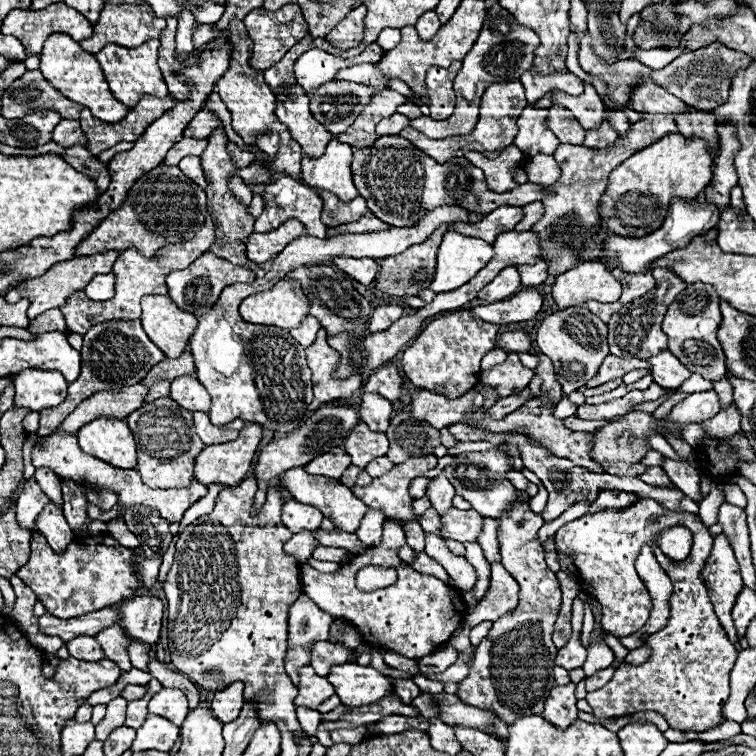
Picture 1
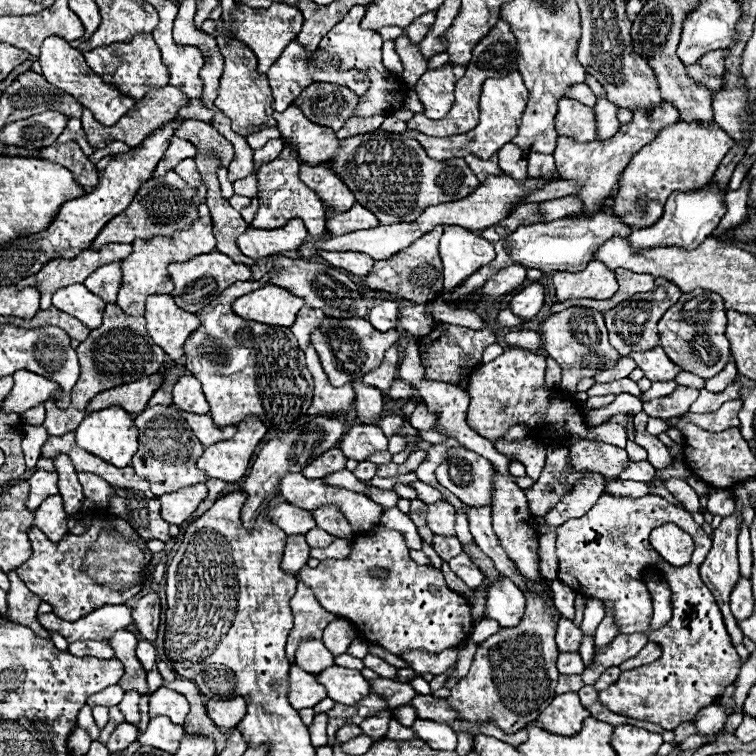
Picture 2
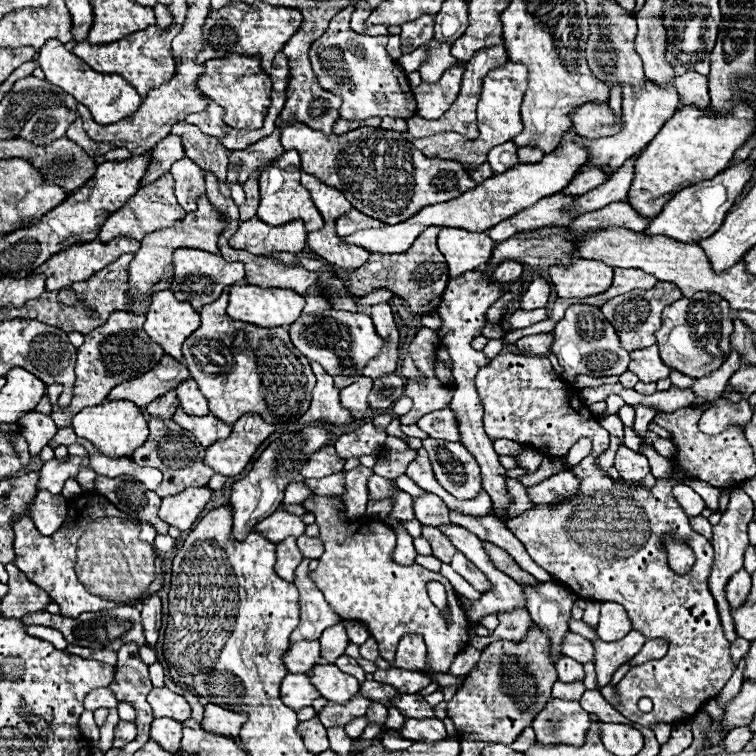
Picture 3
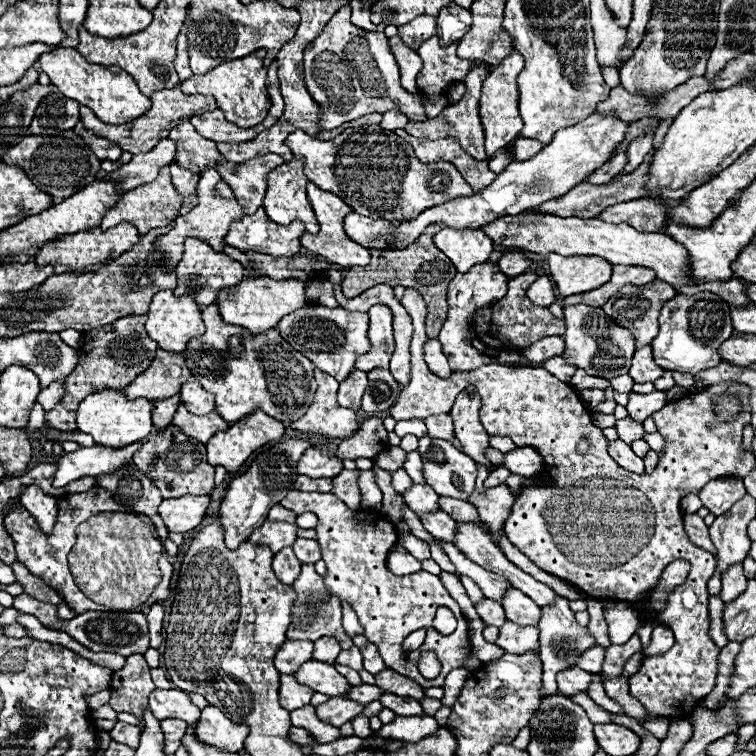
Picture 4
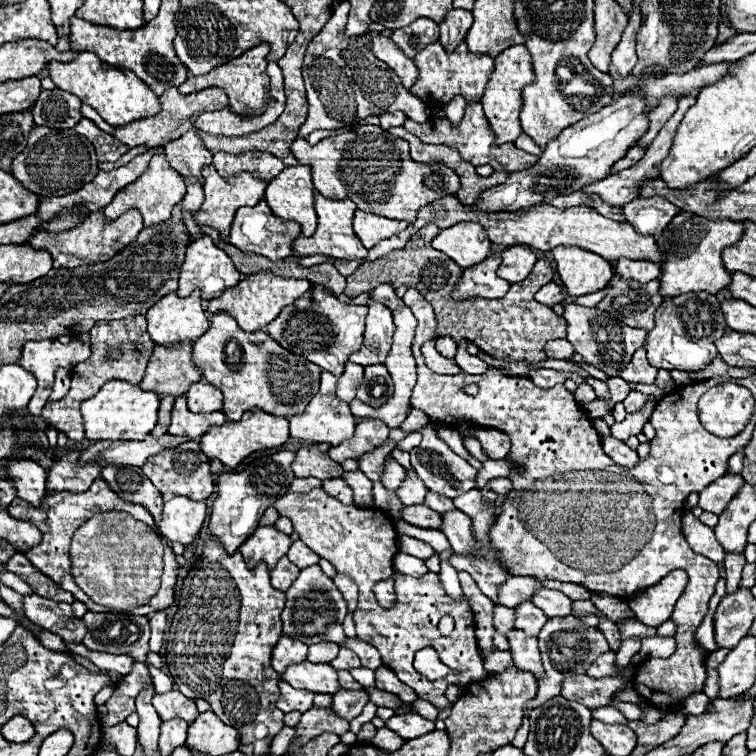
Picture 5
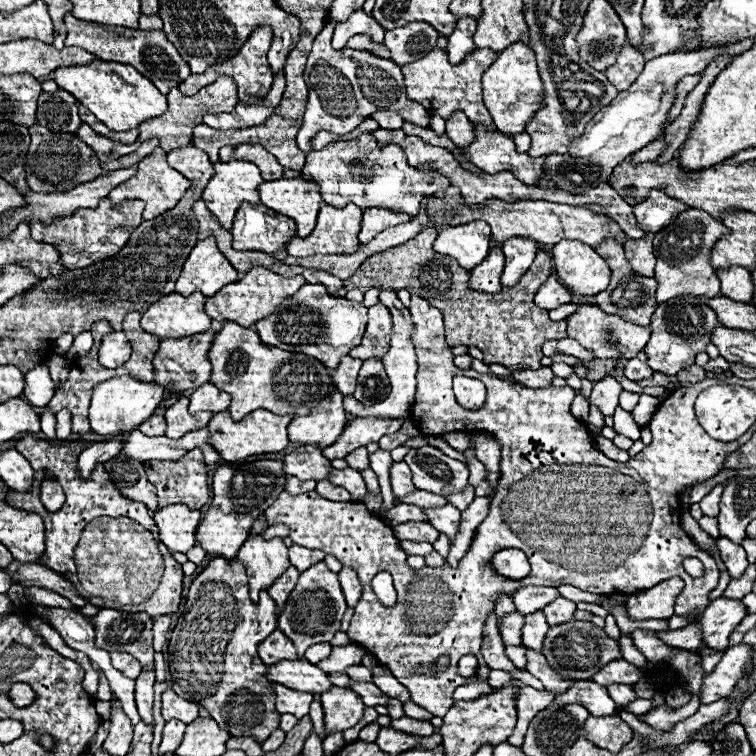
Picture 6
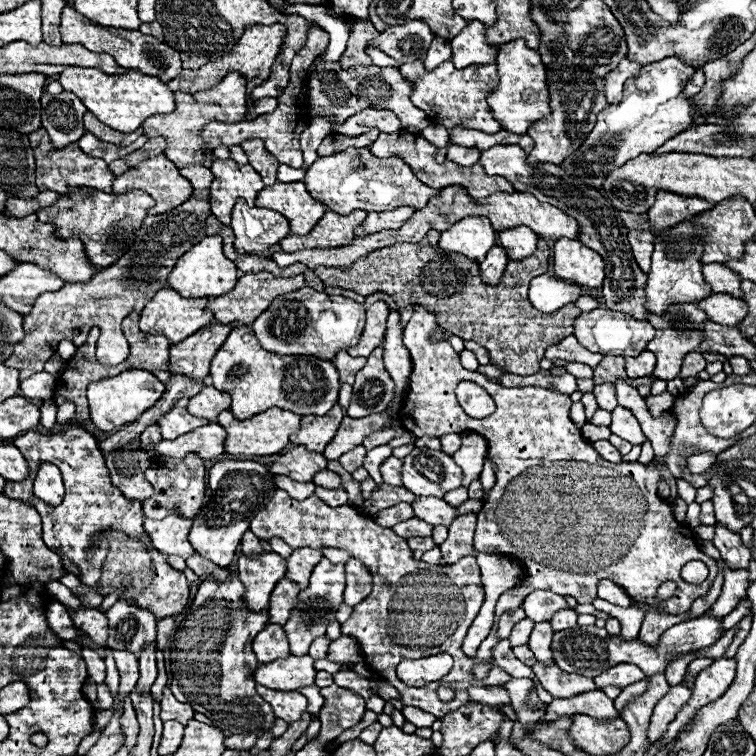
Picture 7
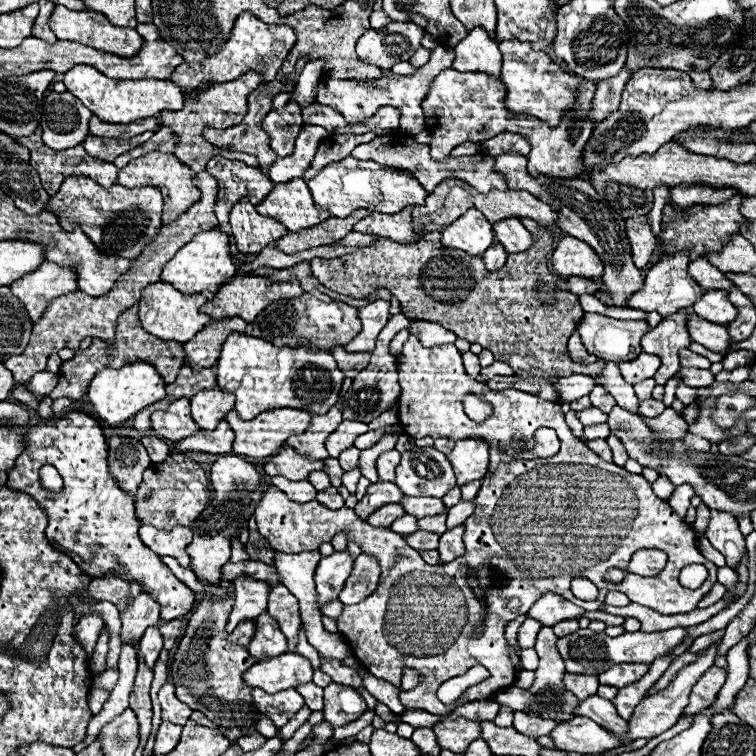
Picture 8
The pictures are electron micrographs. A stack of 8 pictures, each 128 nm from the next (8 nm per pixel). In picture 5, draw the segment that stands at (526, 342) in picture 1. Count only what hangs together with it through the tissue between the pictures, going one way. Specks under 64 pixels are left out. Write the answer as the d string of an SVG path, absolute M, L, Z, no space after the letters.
M550 340L544 344L544 352L548 358L556 358L556 360L568 360L574 350L572 350L572 344L568 340Z

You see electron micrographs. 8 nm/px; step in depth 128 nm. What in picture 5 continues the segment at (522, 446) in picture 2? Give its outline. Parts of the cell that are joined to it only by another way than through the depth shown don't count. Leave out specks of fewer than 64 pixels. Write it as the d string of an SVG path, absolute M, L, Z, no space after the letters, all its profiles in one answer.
M480 430L478 440L482 442L484 452L492 458L506 458L510 452L510 438L506 434L500 434L498 430Z

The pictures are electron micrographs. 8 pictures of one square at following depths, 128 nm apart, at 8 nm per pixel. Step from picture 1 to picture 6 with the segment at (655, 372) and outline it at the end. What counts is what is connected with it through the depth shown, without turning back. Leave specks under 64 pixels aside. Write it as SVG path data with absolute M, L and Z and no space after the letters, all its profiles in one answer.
M640 352L636 358L630 358L630 360L626 362L624 374L626 374L630 380L638 382L638 380L644 380L644 378L652 378L654 370L646 364L646 354Z

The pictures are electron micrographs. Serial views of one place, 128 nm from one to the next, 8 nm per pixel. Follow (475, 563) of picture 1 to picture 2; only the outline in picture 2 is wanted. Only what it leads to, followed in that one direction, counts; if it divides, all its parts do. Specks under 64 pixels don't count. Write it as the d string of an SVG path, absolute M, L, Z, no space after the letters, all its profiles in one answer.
M460 510L457 511L455 532L464 547L472 542L473 537L469 532L468 516L466 516L464 510L462 510L462 512L460 512Z

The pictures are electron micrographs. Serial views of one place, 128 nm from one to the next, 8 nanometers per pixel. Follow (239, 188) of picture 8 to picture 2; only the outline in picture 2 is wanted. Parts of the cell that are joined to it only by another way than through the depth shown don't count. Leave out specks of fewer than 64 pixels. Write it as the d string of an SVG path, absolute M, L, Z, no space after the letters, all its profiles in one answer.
M204 202L198 206L198 216L200 218L192 224L188 232L180 232L172 238L156 236L152 240L132 242L132 254L122 260L122 286L120 286L118 300L116 300L116 306L120 306L124 314L144 316L144 298L148 298L148 294L170 294L172 292L174 286L170 284L170 276L166 270L170 262L188 262L190 258L200 256L200 254L210 254L216 248L216 242L212 236L210 212Z

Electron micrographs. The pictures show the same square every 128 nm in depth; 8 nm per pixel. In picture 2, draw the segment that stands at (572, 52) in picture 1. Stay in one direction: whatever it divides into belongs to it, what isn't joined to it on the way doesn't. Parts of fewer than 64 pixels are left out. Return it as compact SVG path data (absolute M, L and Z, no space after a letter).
M580 83L567 88L566 97L580 101L593 108L596 105L597 97L585 83Z

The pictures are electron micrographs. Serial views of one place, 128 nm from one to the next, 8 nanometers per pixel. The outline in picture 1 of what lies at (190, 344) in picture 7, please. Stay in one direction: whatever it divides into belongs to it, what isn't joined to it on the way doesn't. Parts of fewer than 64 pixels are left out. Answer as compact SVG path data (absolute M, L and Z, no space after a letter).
M126 386L120 390L104 390L86 398L76 406L76 410L56 428L56 434L64 432L74 436L84 424L106 416L106 418L126 418L132 410L140 408L146 398L146 386Z

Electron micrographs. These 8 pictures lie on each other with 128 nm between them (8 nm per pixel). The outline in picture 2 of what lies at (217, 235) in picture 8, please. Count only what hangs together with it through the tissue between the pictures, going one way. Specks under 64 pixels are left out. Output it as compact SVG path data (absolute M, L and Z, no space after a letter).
M210 252L210 254L204 254L204 256L196 256L188 262L174 262L168 266L168 272L170 272L170 278L174 282L174 300L176 304L186 310L186 312L194 312L198 314L204 306L208 306L226 286L232 286L234 282L246 282L252 278L252 272L248 266L240 266L236 262L232 262L228 256L220 254L220 252Z

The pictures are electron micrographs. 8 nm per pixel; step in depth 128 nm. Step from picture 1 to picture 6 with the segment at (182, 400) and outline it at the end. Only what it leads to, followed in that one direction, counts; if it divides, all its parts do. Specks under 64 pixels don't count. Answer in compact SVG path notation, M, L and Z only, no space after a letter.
M210 382L202 384L190 394L190 414L198 412L224 412L230 406L230 398L226 392L218 390Z

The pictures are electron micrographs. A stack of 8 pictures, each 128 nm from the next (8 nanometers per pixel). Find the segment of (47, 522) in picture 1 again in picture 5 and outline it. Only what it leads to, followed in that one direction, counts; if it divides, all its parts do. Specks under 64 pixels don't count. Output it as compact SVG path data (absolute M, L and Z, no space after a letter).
M10 460L6 464L6 472L18 490L18 498L40 508L42 498L46 496L46 470L32 460Z

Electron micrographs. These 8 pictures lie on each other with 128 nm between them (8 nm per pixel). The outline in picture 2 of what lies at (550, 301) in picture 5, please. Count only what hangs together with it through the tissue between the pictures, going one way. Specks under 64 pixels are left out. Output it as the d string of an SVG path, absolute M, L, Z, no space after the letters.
M534 282L530 286L526 286L520 294L516 294L510 302L508 302L508 310L512 310L512 314L516 314L518 318L524 318L524 320L530 320L534 318L540 308L544 304L544 288L542 284Z

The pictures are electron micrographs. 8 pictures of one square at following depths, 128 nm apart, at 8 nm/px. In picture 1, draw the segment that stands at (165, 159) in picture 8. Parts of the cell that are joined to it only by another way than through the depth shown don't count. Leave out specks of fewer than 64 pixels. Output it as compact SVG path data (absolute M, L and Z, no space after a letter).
M160 164L134 182L120 208L112 210L86 238L74 248L74 256L92 256L108 250L136 248L144 258L152 258L168 244L190 240L206 220L206 192L196 186L178 166Z

